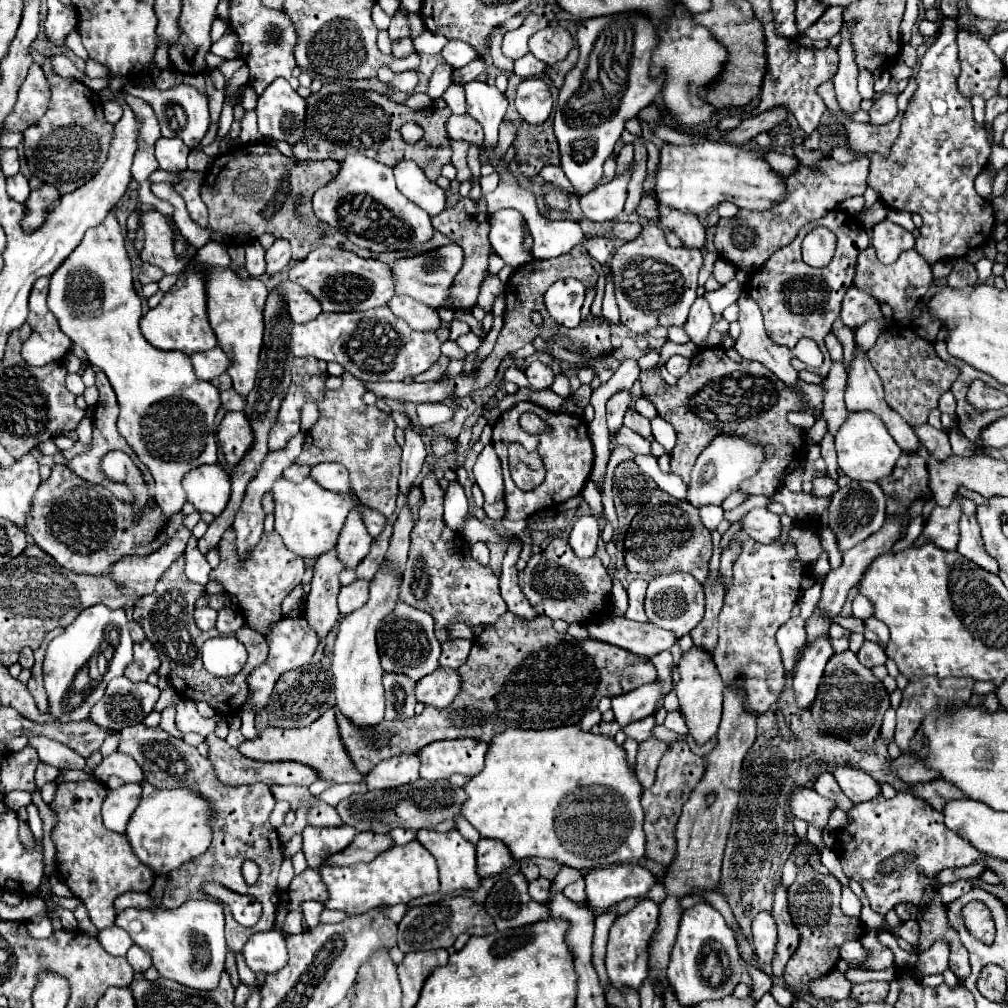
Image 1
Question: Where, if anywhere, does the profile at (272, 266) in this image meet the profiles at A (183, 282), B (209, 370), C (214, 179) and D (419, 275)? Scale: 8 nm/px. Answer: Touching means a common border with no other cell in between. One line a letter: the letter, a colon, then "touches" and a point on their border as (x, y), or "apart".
A: apart
B: apart
C: touches (288, 244)
D: apart

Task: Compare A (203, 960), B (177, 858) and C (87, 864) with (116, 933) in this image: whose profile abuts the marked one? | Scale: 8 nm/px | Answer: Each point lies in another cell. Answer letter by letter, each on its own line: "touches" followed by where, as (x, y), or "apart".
A: touches (126, 932)
B: apart
C: touches (107, 927)

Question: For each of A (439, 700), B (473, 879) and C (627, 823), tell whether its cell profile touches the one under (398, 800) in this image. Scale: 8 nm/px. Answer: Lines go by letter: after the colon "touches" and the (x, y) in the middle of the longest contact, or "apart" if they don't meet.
A: apart
B: touches (436, 831)
C: touches (465, 800)

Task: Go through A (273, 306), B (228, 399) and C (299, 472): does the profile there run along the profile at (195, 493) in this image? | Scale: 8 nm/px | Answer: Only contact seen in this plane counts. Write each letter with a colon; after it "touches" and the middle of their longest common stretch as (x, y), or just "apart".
A: touches (229, 496)
B: apart
C: apart

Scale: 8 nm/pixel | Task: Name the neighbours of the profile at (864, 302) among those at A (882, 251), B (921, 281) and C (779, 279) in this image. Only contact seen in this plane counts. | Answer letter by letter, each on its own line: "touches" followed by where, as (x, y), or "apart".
A: apart
B: touches (866, 293)
C: touches (842, 301)

